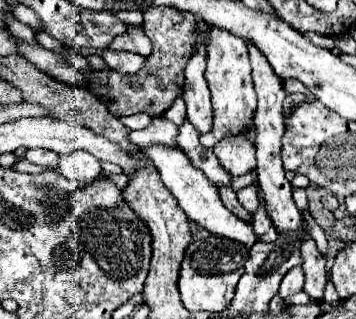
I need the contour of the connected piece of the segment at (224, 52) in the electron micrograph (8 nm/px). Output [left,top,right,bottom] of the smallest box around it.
[200,26,256,148]

